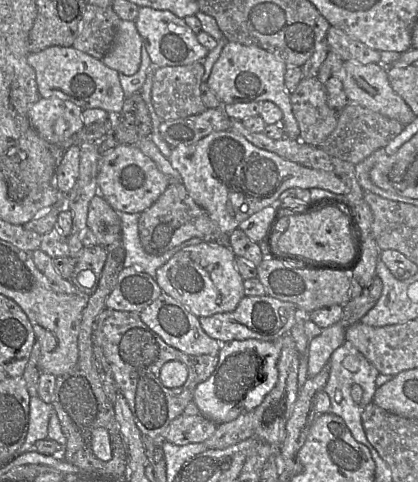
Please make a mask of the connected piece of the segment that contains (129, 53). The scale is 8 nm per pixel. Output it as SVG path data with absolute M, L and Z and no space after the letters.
M122 20L117 29L115 43L102 62L119 73L134 75L140 68L143 45L135 22Z

